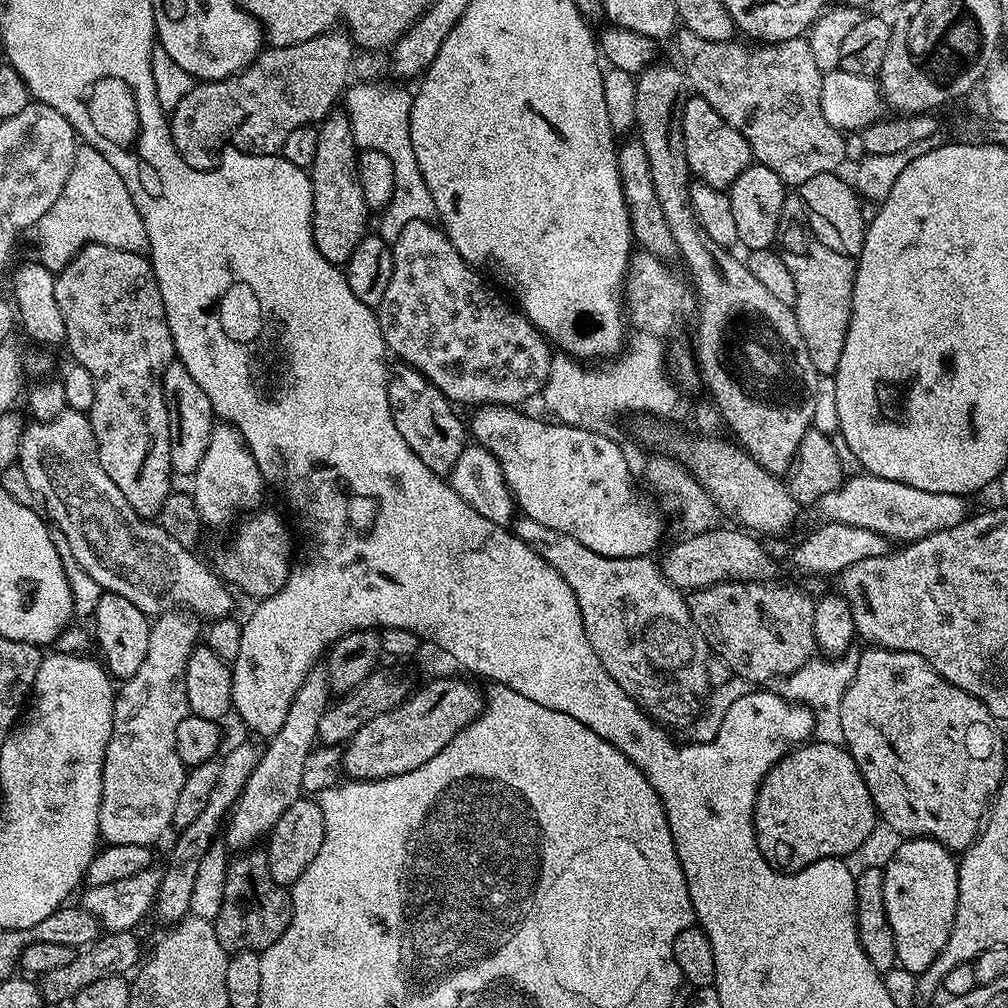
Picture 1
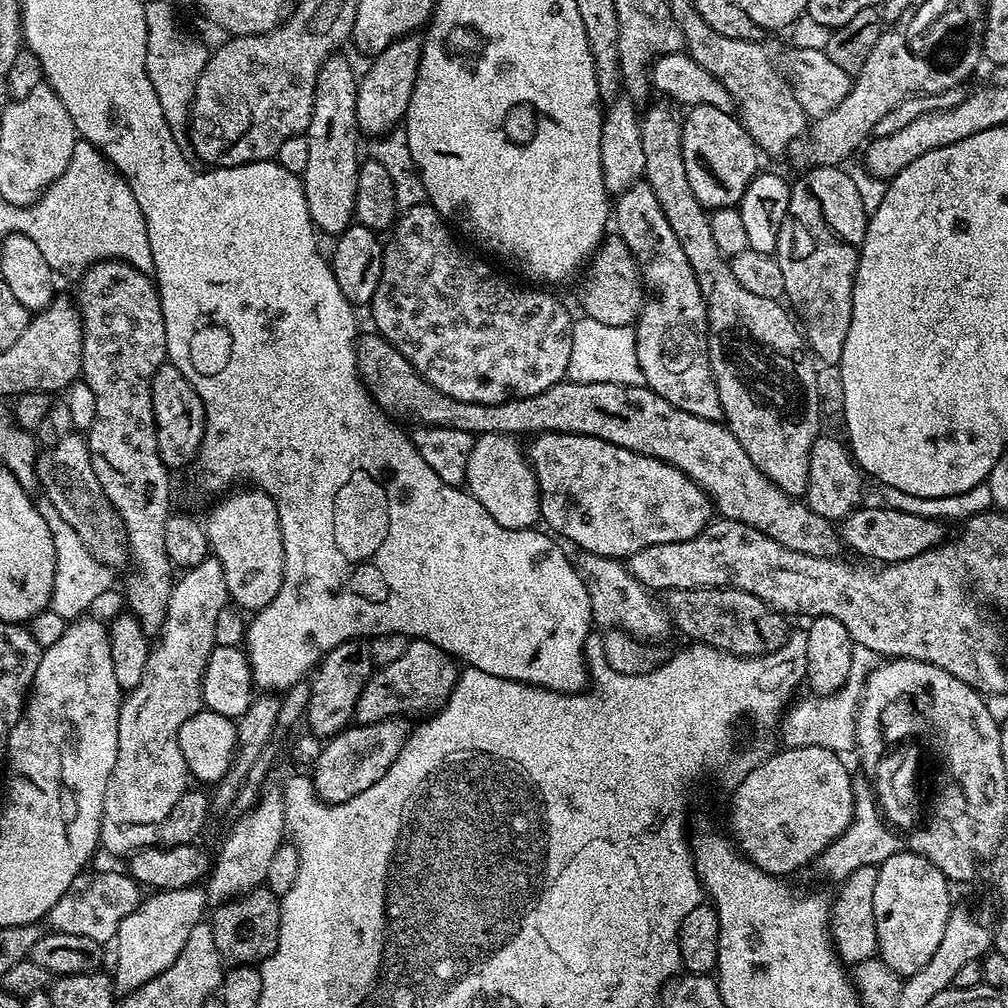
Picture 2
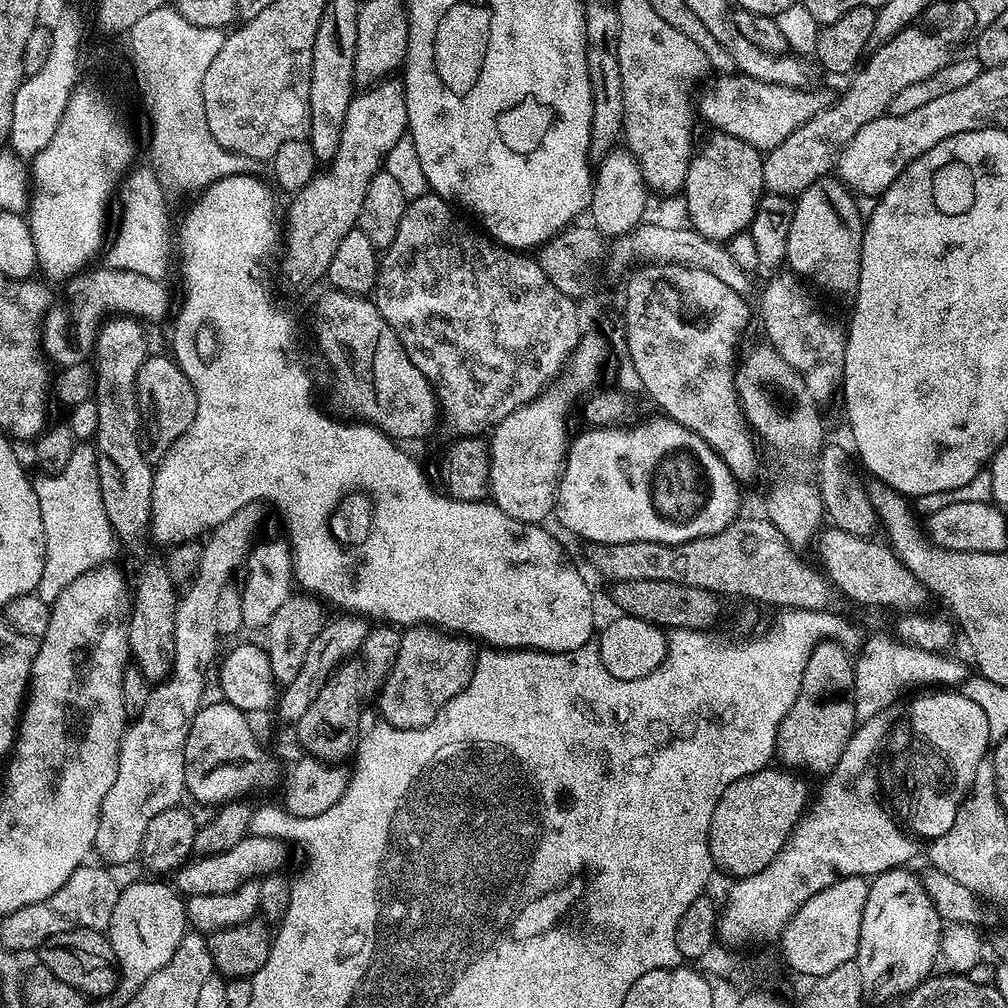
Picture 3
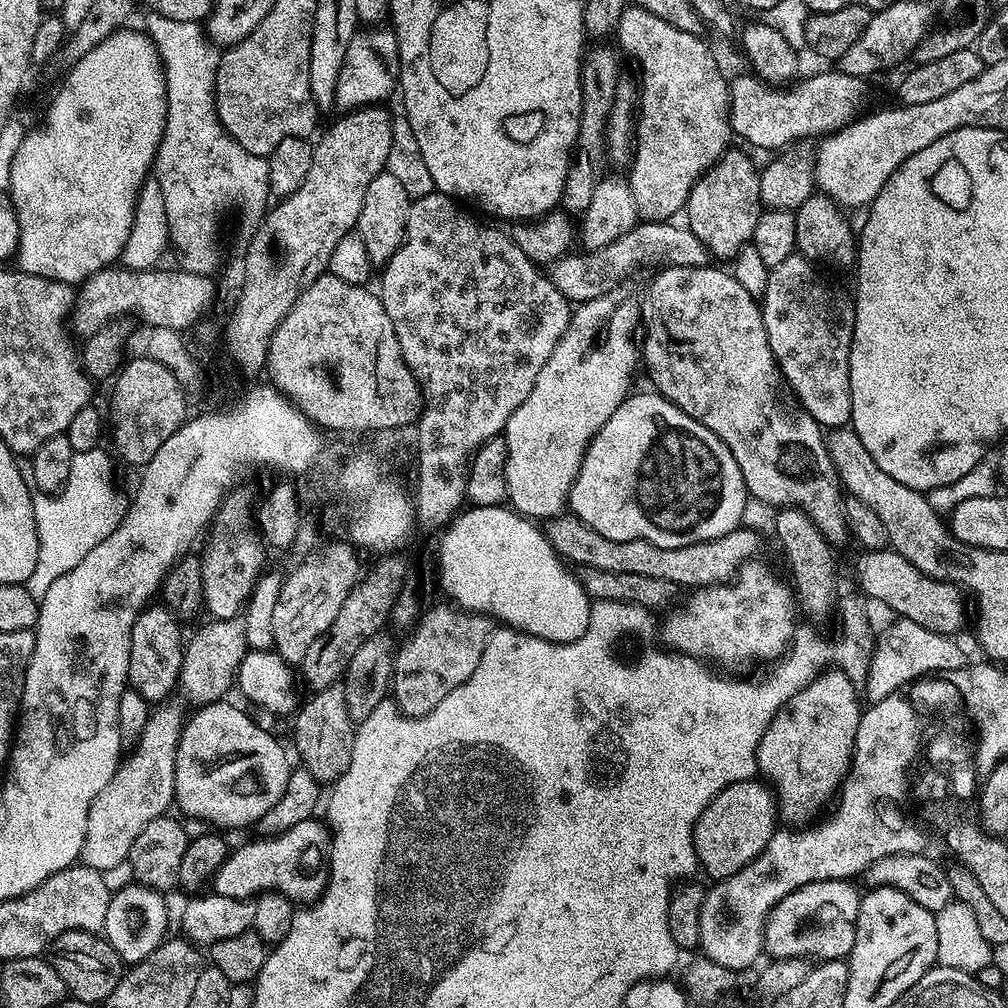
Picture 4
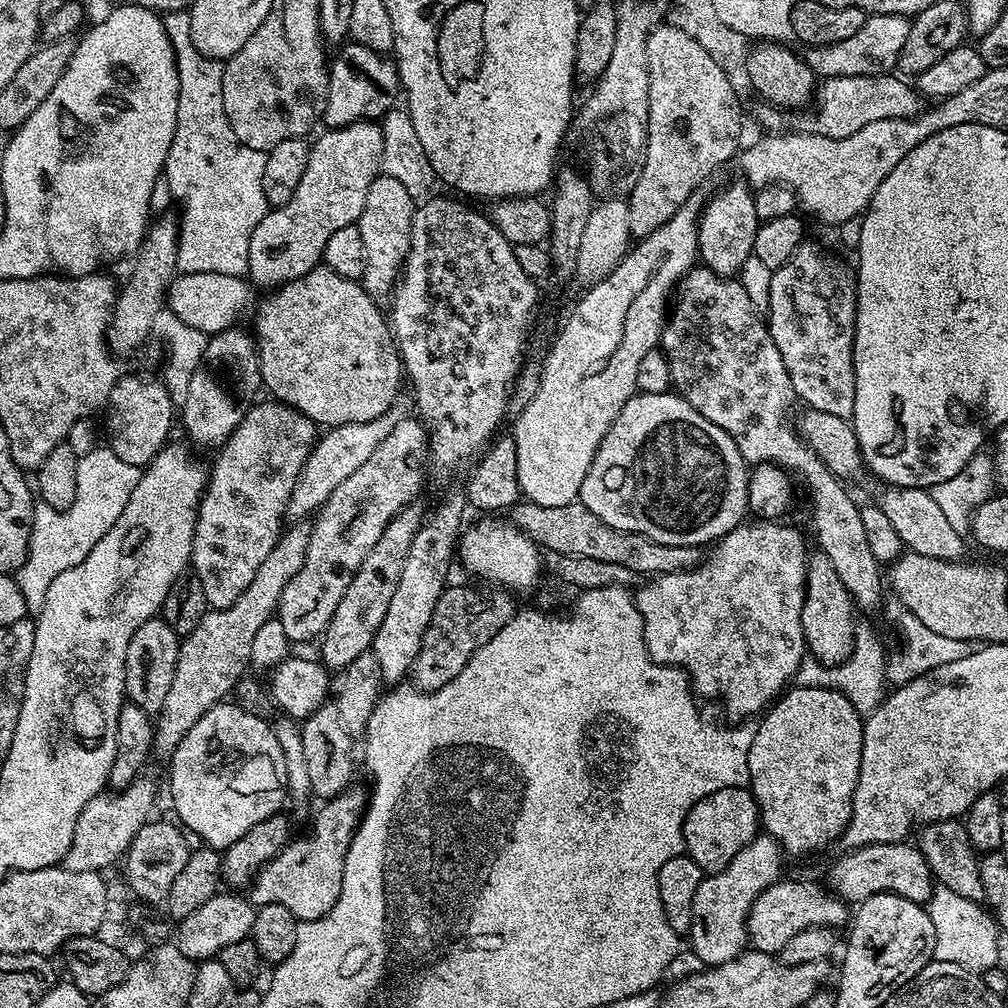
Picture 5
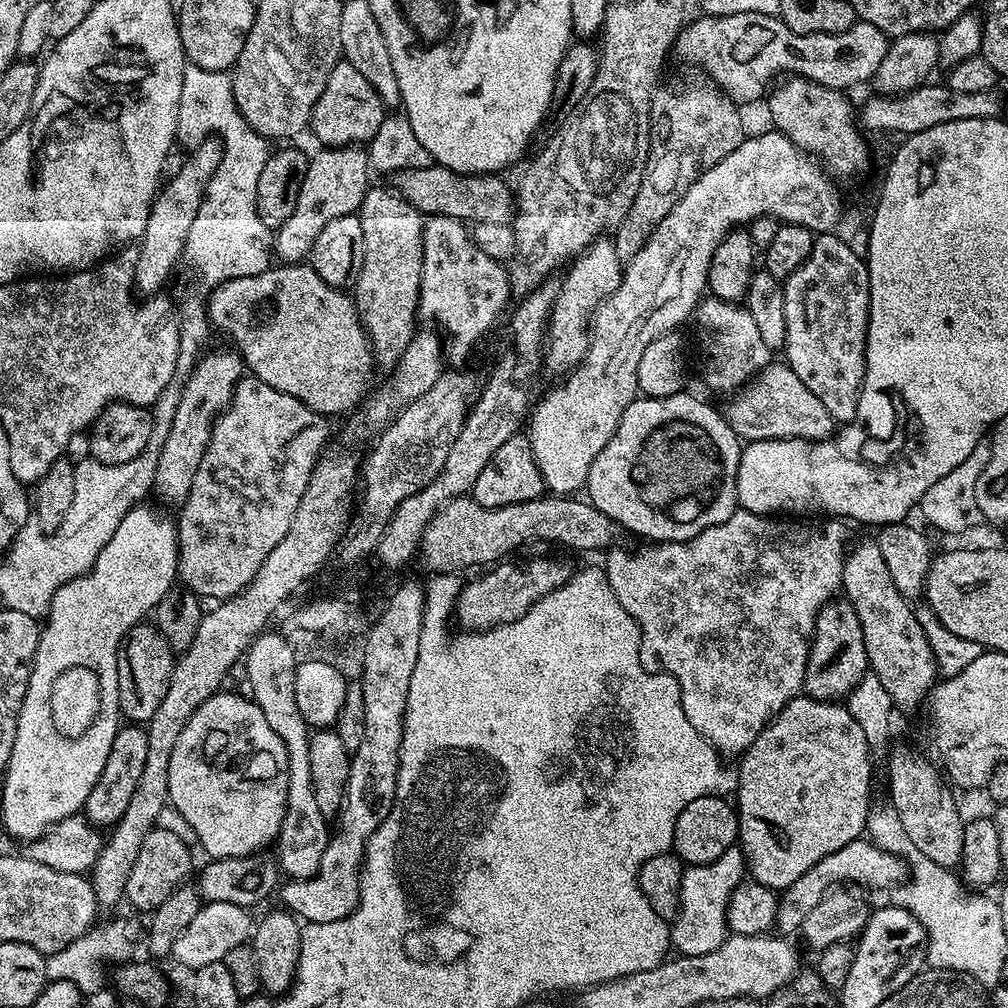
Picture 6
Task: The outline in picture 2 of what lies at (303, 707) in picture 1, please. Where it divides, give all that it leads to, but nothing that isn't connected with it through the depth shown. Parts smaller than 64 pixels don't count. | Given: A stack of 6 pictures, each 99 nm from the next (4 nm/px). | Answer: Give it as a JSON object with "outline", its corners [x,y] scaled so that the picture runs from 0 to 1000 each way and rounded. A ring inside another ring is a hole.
{"outline":[[[263,781],[253,799],[241,808],[235,809],[226,830],[218,837],[218,846],[212,849],[208,868],[204,873],[207,898],[213,899],[231,893],[234,889],[259,880],[264,874],[264,863],[268,851],[283,832],[282,823],[282,787],[277,781]]]}

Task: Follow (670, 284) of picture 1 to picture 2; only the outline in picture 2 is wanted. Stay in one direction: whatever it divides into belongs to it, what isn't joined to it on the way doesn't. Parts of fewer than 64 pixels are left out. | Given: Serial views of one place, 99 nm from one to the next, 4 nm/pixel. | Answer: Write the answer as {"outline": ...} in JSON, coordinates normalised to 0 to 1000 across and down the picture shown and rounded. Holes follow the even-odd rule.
{"outline":[[[614,232],[600,233],[595,239],[595,245],[585,255],[582,270],[583,275],[575,282],[574,309],[600,323],[630,322],[641,297],[641,287],[635,276],[635,266],[627,255],[627,249]]]}

